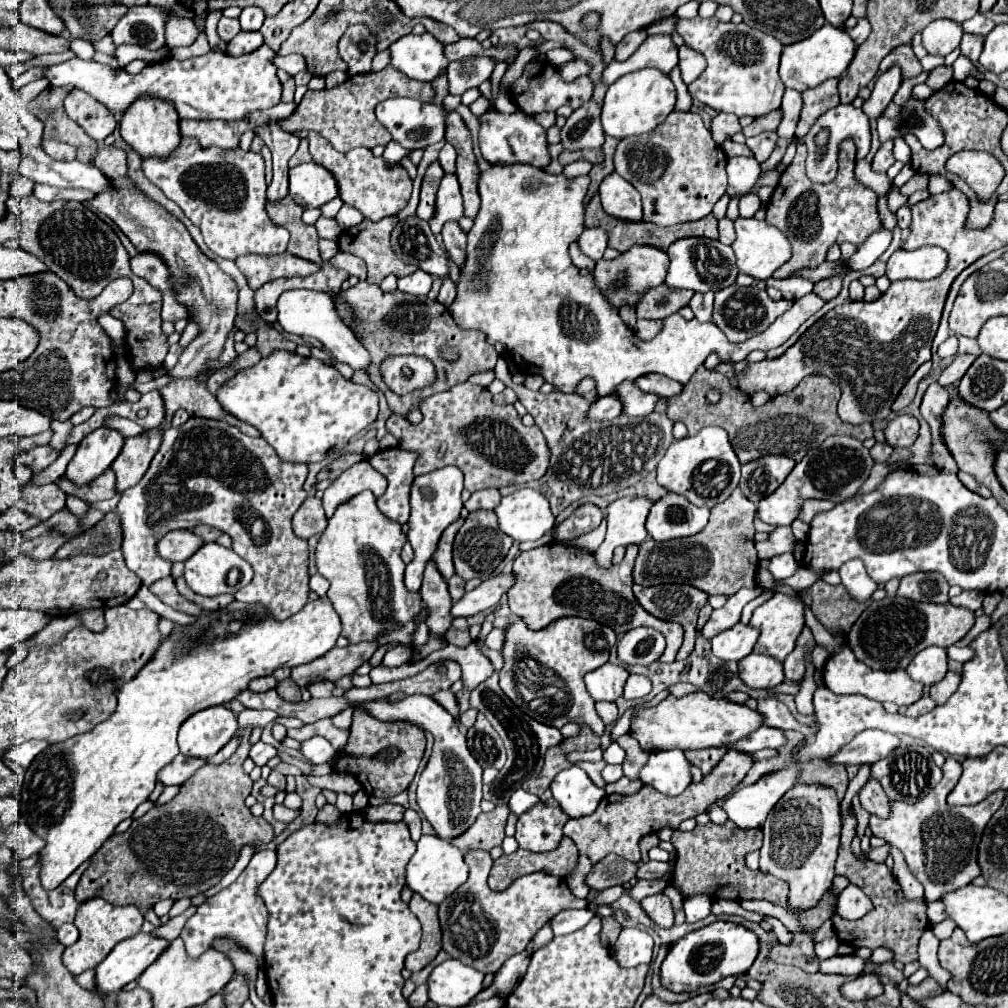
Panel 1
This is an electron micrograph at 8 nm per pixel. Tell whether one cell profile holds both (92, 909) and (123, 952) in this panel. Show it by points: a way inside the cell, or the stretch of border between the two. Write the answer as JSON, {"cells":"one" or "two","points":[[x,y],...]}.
{"cells":"two","points":[[95,969],[107,958],[111,950],[119,942],[132,938],[141,931]]}

